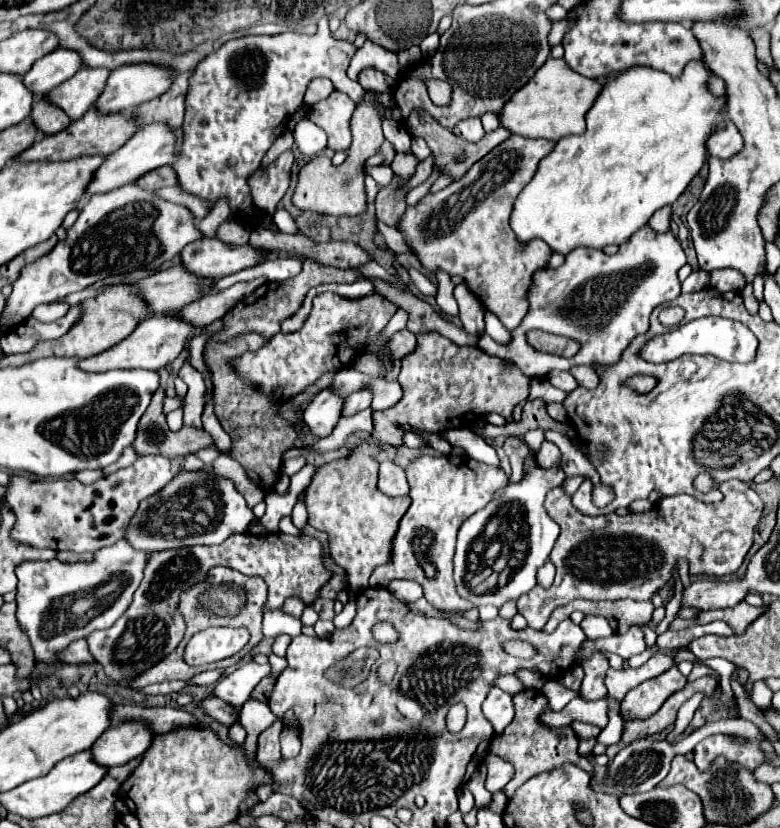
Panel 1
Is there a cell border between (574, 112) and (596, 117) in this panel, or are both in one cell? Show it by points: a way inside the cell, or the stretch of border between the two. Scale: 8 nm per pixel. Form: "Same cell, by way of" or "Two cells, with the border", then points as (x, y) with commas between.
Two cells, with the border (556, 142), (564, 137), (581, 135), (586, 132), (586, 113), (596, 102), (603, 86)

